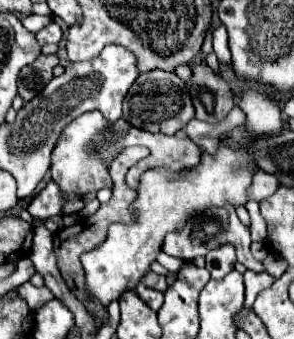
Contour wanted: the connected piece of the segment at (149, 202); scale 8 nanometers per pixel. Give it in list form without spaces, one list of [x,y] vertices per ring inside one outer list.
[[[221,145],[215,157],[203,153],[201,163],[193,167],[189,175],[169,173],[165,169],[145,171],[139,185],[139,197],[133,207],[135,223],[113,223],[109,227],[105,243],[81,255],[87,277],[87,291],[91,293],[91,297],[99,299],[107,307],[111,299],[117,299],[121,293],[133,289],[139,279],[149,271],[149,265],[161,251],[163,237],[169,231],[177,231],[191,215],[201,213],[213,205],[221,207],[225,203],[231,203],[237,207],[247,203],[247,187],[251,185],[253,169],[257,169],[257,165],[243,157],[243,151]]]

